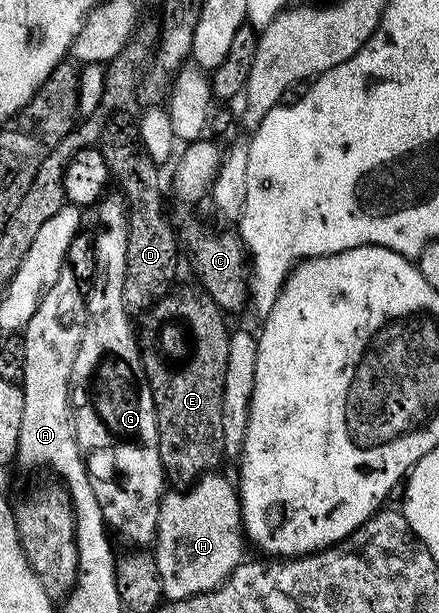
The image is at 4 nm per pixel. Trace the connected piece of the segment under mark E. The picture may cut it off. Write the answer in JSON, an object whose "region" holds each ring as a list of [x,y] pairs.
{"region":[[[200,287],[170,290],[160,297],[157,303],[149,309],[144,317],[145,325],[139,328],[139,347],[141,350],[141,364],[145,367],[145,377],[151,386],[151,398],[155,402],[157,411],[157,445],[161,466],[165,470],[166,481],[173,486],[188,486],[193,484],[205,472],[212,472],[218,467],[217,463],[225,456],[223,442],[223,378],[227,378],[227,346],[229,345],[230,325],[225,325],[226,313]]]}

